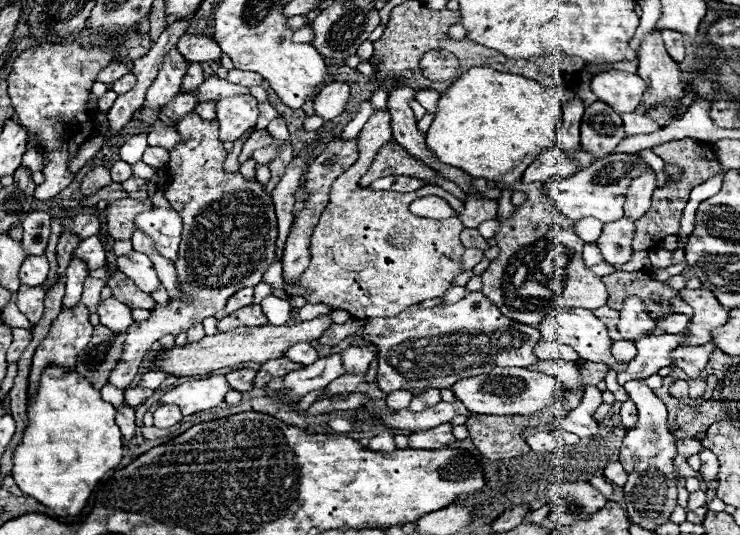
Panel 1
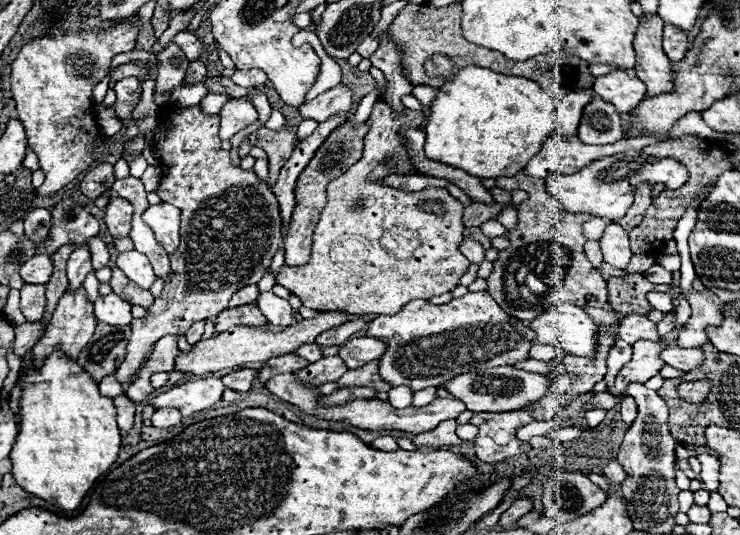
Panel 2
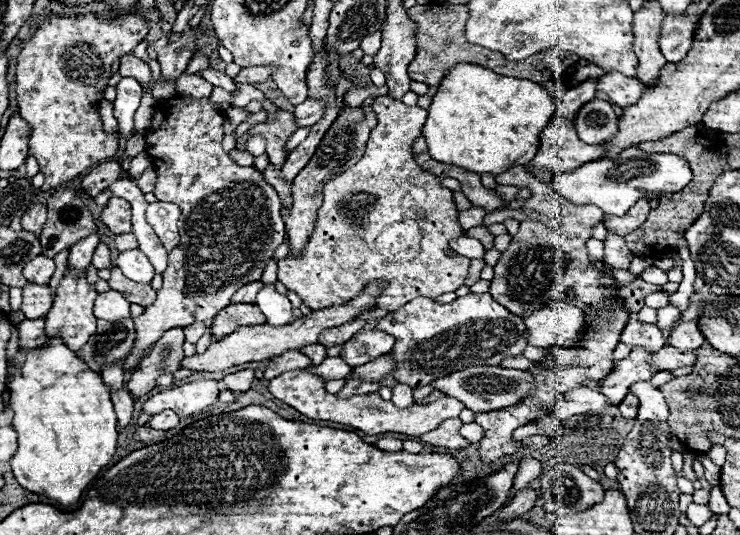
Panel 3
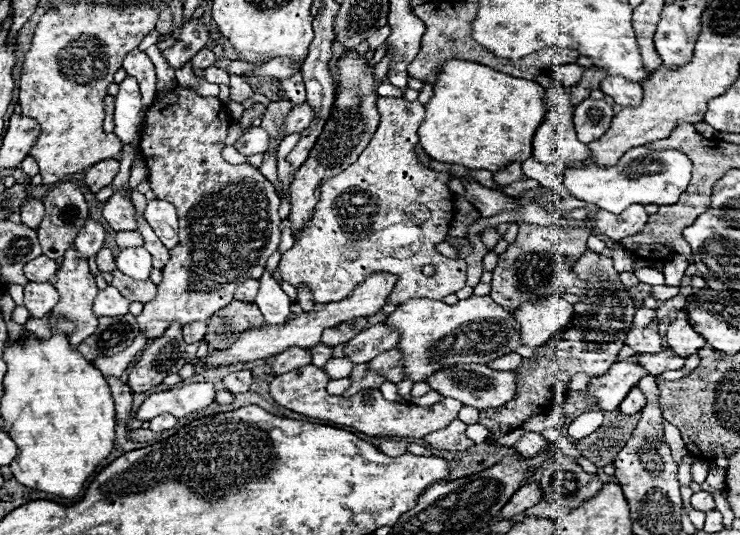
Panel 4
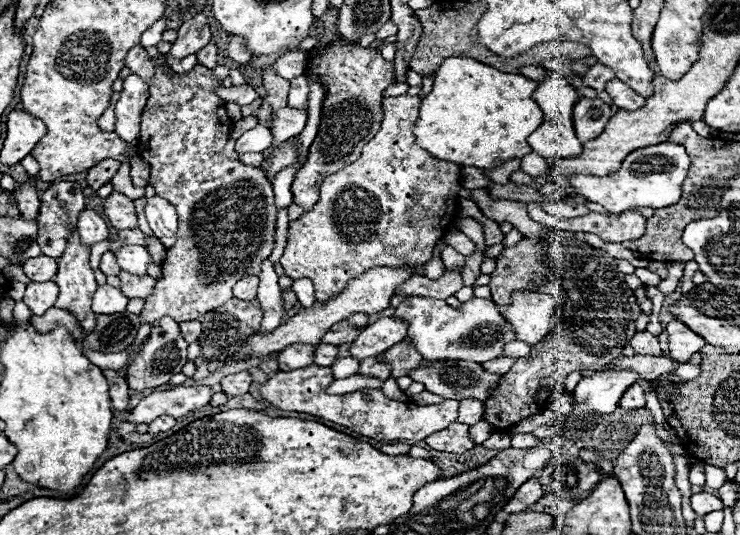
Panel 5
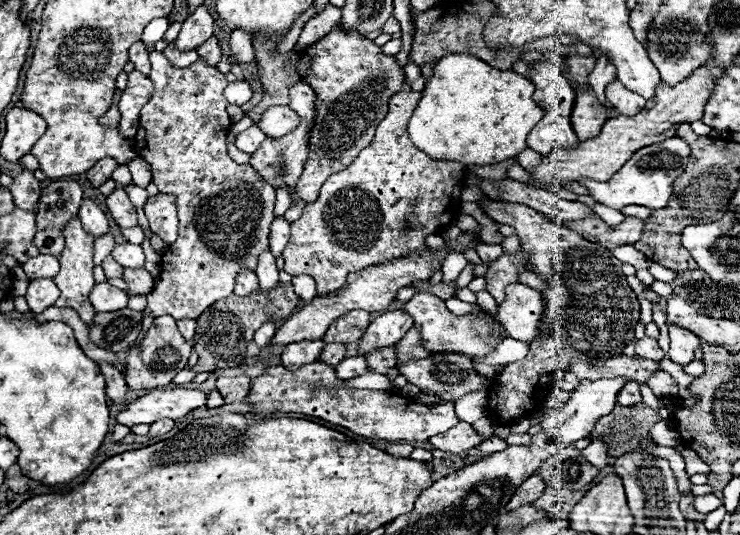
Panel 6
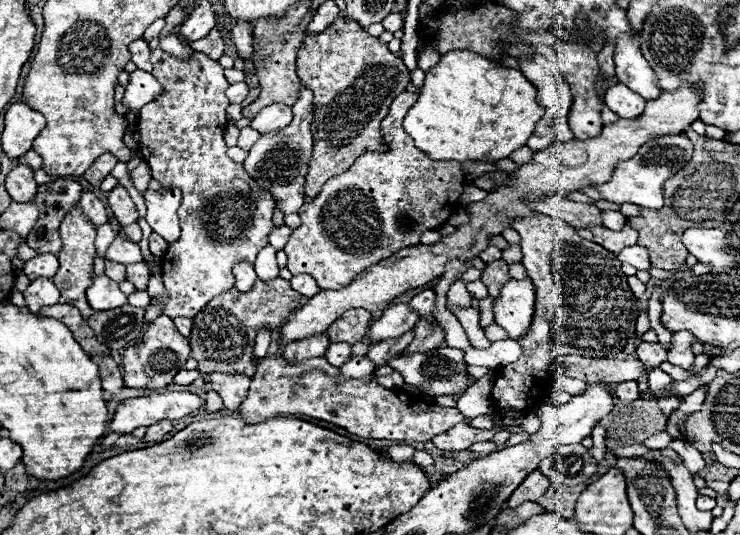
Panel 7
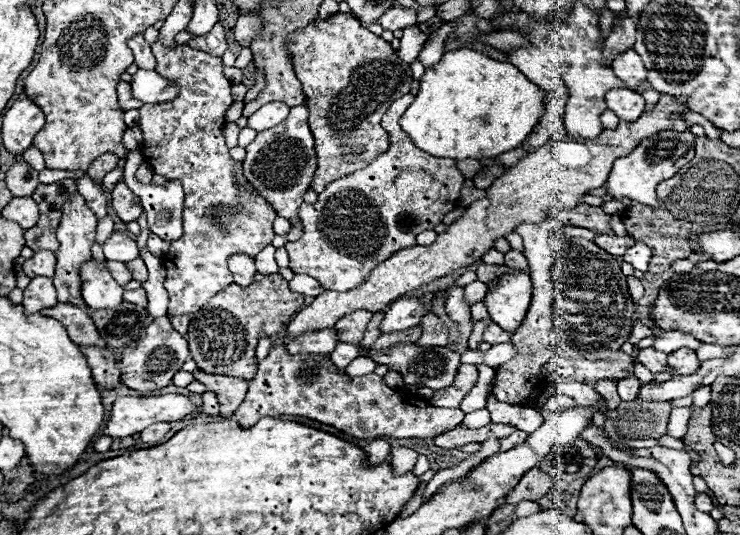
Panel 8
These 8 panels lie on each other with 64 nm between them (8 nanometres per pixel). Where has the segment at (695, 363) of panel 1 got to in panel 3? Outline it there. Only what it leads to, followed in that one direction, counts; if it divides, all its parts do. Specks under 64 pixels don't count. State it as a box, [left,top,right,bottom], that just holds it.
[648,346,696,370]

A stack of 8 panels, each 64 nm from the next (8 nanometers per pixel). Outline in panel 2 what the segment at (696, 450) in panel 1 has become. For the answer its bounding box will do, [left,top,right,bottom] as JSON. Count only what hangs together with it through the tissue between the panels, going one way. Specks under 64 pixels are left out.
[676,442,718,458]

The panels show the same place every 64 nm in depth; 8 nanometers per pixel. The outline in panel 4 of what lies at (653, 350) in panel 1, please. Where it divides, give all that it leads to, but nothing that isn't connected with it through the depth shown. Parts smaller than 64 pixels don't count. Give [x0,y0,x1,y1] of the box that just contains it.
[582,356,646,410]

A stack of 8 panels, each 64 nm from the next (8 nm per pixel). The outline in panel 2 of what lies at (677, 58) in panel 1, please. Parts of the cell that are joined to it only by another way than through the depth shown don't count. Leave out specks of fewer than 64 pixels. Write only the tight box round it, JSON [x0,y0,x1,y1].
[662,24,688,62]

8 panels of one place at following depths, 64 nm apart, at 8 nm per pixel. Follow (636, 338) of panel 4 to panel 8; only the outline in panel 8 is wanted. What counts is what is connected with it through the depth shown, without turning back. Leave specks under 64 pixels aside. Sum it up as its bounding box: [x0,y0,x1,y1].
[638,348,666,374]

